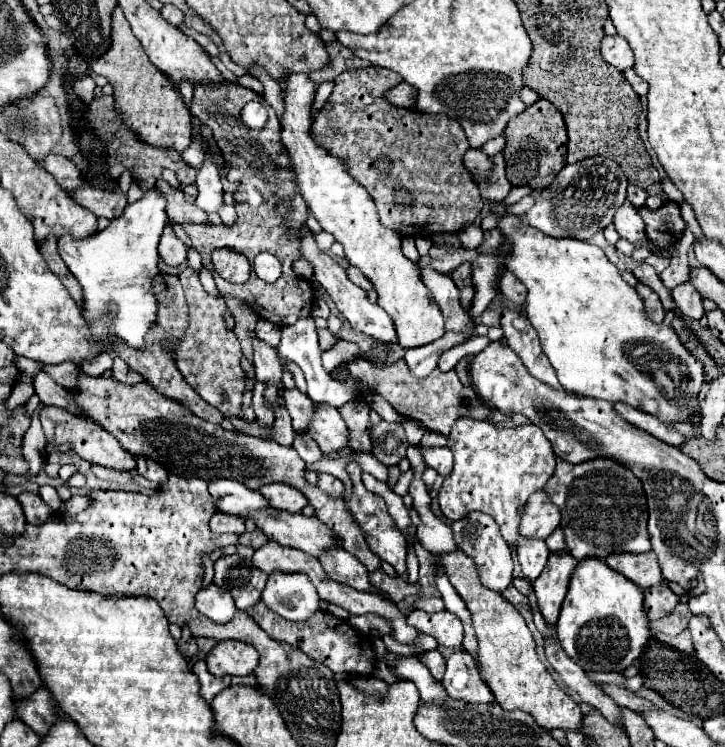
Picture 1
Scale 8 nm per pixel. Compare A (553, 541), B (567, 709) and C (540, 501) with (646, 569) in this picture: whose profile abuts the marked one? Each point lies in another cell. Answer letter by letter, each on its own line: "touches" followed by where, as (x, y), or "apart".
A: apart
B: apart
C: apart

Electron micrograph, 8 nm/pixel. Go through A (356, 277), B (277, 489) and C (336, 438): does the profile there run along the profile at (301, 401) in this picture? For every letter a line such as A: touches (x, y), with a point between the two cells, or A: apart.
A: apart
B: apart
C: touches (312, 418)

